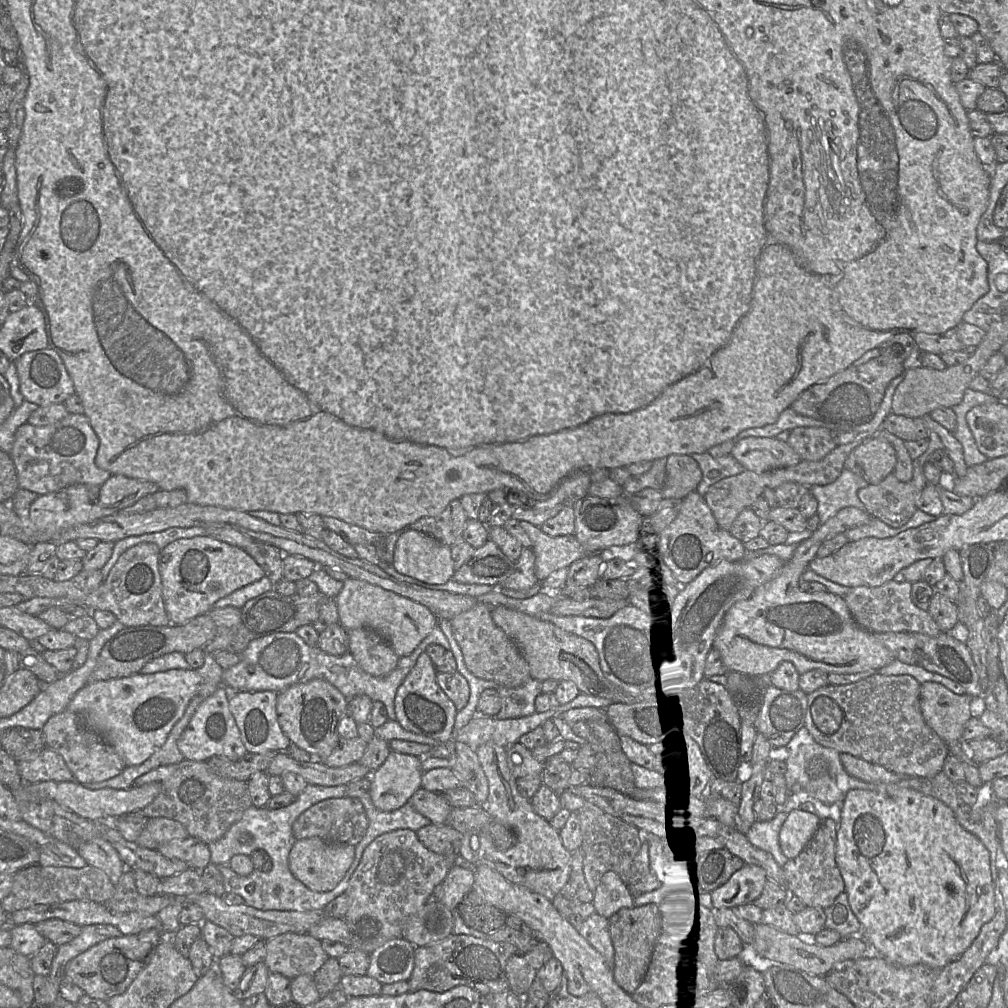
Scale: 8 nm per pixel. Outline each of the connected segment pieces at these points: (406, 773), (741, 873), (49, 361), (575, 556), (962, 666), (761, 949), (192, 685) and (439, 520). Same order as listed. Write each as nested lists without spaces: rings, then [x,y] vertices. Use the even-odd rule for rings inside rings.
[[[390,751],[385,762],[372,772],[369,794],[374,806],[383,812],[397,810],[405,805],[411,796],[421,788],[422,762],[420,757]]]
[[[745,864],[726,883],[710,892],[712,909],[732,909],[752,903],[762,893],[766,881],[766,872],[762,867]]]
[[[47,347],[29,351],[14,361],[24,399],[38,406],[64,403],[75,393],[73,381],[59,354]]]
[[[520,521],[533,543],[535,554],[535,573],[539,582],[543,582],[553,572],[568,568],[587,555],[574,535],[549,536],[540,527]]]
[[[941,632],[935,637],[914,633],[914,637],[916,639],[917,665],[959,683],[966,690],[965,694],[974,698],[982,695],[976,666],[966,643],[953,638],[948,632]]]
[[[754,924],[754,941],[751,944],[755,951],[770,960],[775,960],[801,970],[812,976],[825,976],[833,968],[847,961],[859,959],[865,951],[863,941],[855,938],[843,938],[833,946],[819,946],[811,941],[803,941],[797,936],[789,935],[777,928],[765,924]]]
[[[172,669],[166,672],[158,672],[153,674],[135,674],[128,677],[118,679],[111,679],[106,681],[89,682],[84,688],[80,689],[71,699],[67,706],[67,710],[78,714],[83,720],[84,724],[102,737],[122,758],[127,767],[140,765],[145,762],[152,754],[154,754],[160,747],[164,745],[173,726],[183,716],[189,702],[198,693],[202,685],[202,678],[198,671],[194,669]]]
[[[459,499],[451,501],[445,510],[435,517],[425,517],[403,528],[428,534],[439,542],[452,547],[462,540],[468,516]]]

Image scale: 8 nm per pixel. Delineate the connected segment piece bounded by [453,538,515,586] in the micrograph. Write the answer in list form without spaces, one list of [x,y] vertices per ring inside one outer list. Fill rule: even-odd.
[[[492,540],[474,550],[473,555],[458,570],[453,578],[463,584],[495,586],[503,583],[515,569],[509,559]]]

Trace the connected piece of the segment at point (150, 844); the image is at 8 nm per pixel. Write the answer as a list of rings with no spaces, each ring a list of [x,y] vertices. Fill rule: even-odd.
[[[155,817],[150,818],[135,843],[143,848],[157,850],[160,845],[173,839],[189,836],[186,828],[178,821]]]

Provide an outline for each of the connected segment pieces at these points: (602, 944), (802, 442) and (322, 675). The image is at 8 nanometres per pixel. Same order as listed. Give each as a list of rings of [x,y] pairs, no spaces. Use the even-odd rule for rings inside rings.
[[[593,913],[577,927],[577,931],[603,956],[607,965],[612,967],[615,951],[610,937],[608,919]]]
[[[796,427],[791,431],[788,444],[805,461],[823,459],[838,445],[827,427]]]
[[[439,626],[416,647],[408,656],[400,657],[396,668],[385,676],[373,676],[361,669],[349,654],[334,656],[308,645],[296,632],[274,633],[252,640],[240,654],[240,662],[223,670],[222,685],[230,693],[273,691],[280,693],[290,686],[306,683],[314,679],[322,679],[336,687],[347,699],[358,695],[366,695],[372,701],[382,702],[389,720],[396,720],[394,700],[399,686],[414,667],[419,656],[432,644],[451,651],[450,644]]]

